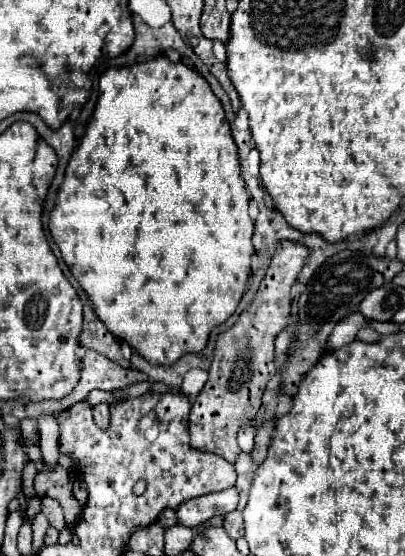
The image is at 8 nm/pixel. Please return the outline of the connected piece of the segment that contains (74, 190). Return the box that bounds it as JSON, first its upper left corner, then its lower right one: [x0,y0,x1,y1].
[49,56,253,366]

